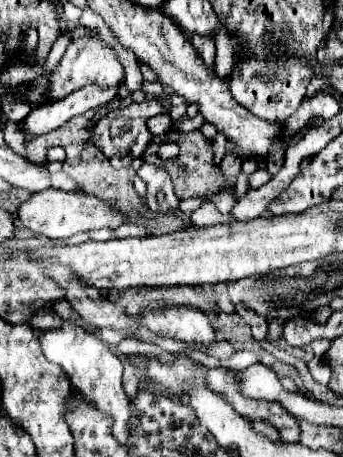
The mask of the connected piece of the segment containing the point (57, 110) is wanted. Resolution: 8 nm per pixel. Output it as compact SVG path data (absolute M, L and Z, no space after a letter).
M88 83L76 91L72 91L68 97L62 97L54 103L46 103L40 107L34 107L26 119L18 123L18 129L24 135L40 137L46 135L58 127L62 127L66 121L70 121L76 115L82 115L92 109L104 109L110 105L118 95L120 85L114 87L100 87L94 83Z

